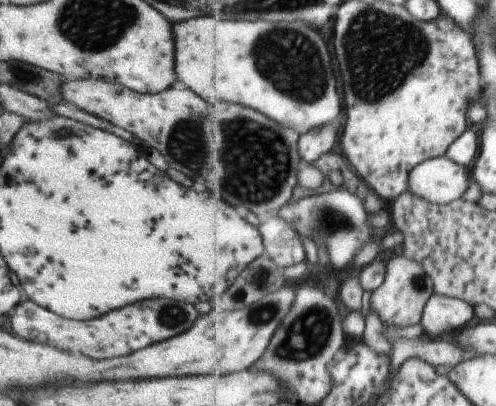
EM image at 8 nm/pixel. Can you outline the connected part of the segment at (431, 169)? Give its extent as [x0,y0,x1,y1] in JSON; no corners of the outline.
[409,155,472,205]

